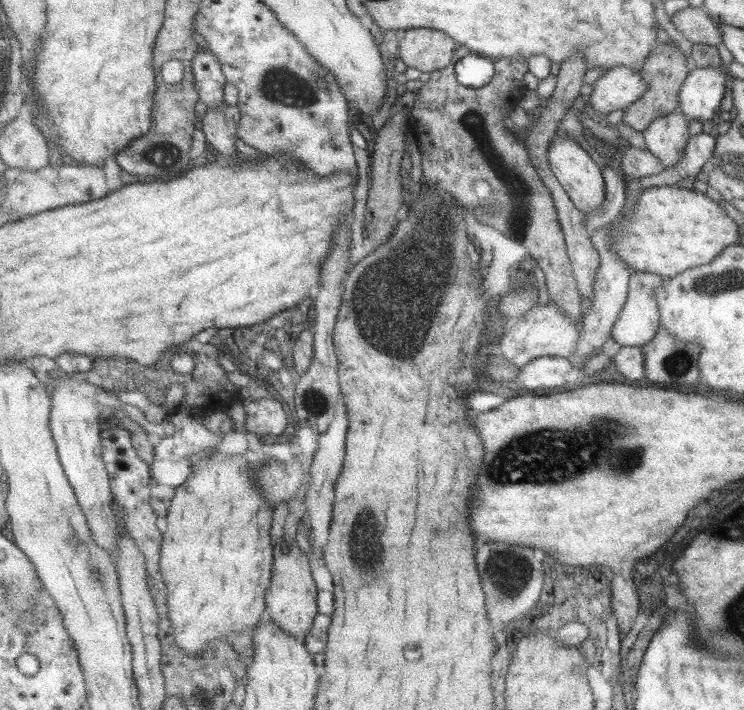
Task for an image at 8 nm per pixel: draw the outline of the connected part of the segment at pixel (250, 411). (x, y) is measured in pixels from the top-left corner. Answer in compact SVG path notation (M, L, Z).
M267 397L257 401L243 402L245 412L244 426L247 432L254 433L257 437L268 437L276 440L273 436L279 436L287 430L289 420L287 420L286 407L283 402Z

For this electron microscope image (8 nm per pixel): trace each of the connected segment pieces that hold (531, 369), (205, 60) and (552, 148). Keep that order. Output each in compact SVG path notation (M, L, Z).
M540 356L529 360L520 372L519 388L527 390L563 390L567 373L573 368L569 359L560 356Z
M209 48L201 49L193 60L192 67L200 100L207 107L226 105L223 96L225 96L225 84L228 80L217 55Z
M555 135L547 151L547 162L551 173L563 188L563 191L567 193L567 197L577 211L582 212L587 218L587 214L591 214L601 207L601 204L605 201L602 173L599 166L589 158L585 148L581 150L579 145L575 145L573 141Z

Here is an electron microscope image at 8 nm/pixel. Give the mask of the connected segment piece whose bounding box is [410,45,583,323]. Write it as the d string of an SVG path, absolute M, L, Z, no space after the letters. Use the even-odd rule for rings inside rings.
M462 45L456 50L453 62L444 69L435 71L430 79L417 91L418 97L411 109L411 132L423 155L423 175L438 189L456 197L464 206L475 210L475 217L483 225L488 225L502 233L505 237L517 240L528 250L528 254L536 258L538 267L545 277L548 296L553 306L559 306L563 315L567 315L573 322L583 318L581 314L580 292L574 279L570 259L567 255L565 236L562 226L558 222L557 208L553 208L550 190L541 184L541 176L535 174L527 158L527 147L524 141L518 138L513 129L505 126L505 118L519 106L519 100L525 96L527 86L523 78L527 74L527 59L523 56L494 58L496 75L483 88L469 88L459 82L456 75L456 62L471 54L473 51Z

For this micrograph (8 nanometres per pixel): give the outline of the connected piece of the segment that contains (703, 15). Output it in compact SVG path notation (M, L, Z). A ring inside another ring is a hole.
M703 6L683 8L671 15L669 20L691 43L715 47L721 42L719 29Z

